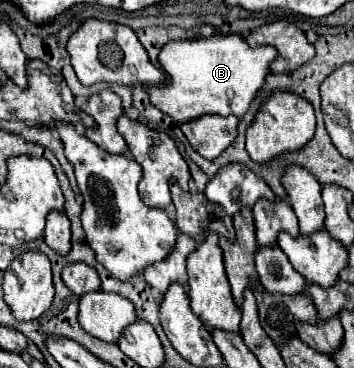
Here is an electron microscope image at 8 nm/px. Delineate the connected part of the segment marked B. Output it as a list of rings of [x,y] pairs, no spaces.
[[[212,35],[208,39],[168,43],[160,51],[158,61],[170,75],[170,83],[160,89],[148,87],[150,101],[180,125],[204,115],[234,115],[242,119],[264,87],[276,55],[272,45],[248,47],[240,35]]]

